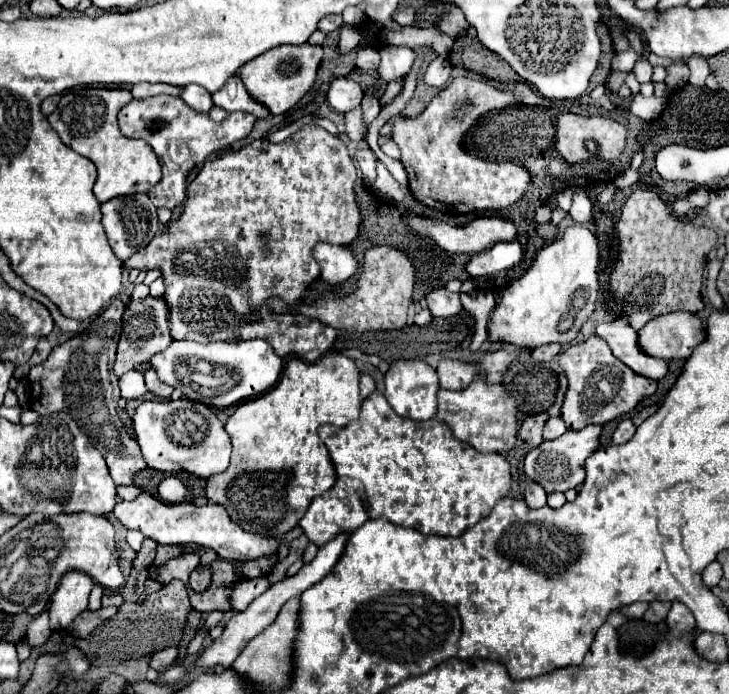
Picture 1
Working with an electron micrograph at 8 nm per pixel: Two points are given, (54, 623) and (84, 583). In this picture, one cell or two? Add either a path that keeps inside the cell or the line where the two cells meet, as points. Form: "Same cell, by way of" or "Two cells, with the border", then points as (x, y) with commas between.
Same cell, by way of (54, 619)

